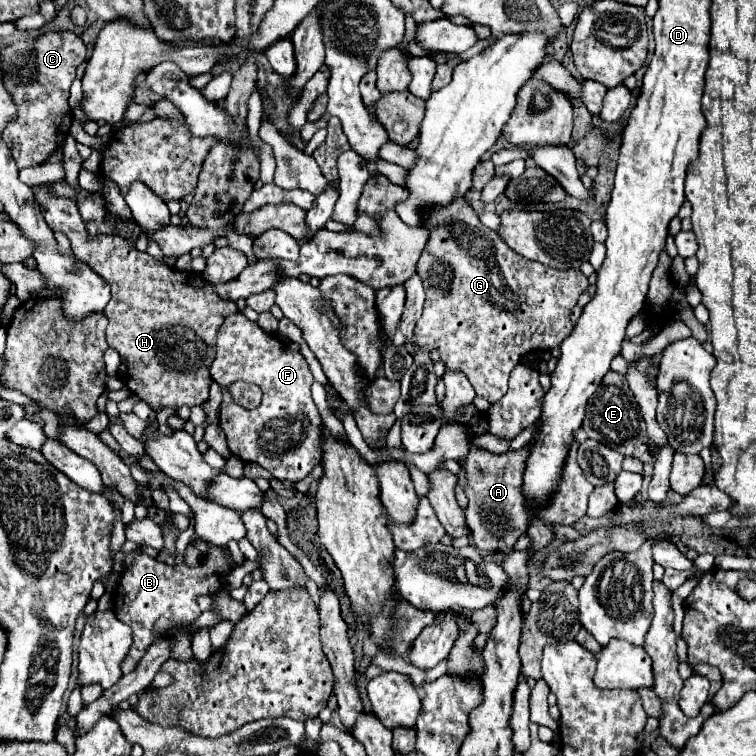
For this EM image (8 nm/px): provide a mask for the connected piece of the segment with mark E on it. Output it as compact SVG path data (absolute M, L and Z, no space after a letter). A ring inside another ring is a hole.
M608 372L600 384L600 388L590 396L588 408L586 408L586 418L584 418L584 432L588 438L602 440L608 444L612 450L620 452L622 456L636 456L644 464L650 462L654 464L658 448L648 440L646 428L644 428L644 418L640 416L640 408L636 404L636 398L632 396L632 390L628 388L628 382L624 374L618 372Z

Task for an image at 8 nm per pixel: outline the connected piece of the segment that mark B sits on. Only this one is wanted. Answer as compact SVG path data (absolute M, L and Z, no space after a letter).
M208 544L208 552L202 554L200 562L196 566L168 566L160 560L140 552L138 548L134 560L120 576L118 588L114 590L114 614L132 628L132 646L128 656L122 662L122 674L128 674L136 668L138 660L144 656L146 648L160 638L166 630L180 624L192 624L200 616L198 608L198 596L214 596L226 586L226 578L238 564L234 562L232 554L224 546L212 546Z

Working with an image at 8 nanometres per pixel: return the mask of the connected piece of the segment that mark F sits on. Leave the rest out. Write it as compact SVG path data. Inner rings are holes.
M236 312L228 316L218 330L212 378L220 386L244 380L258 384L262 390L262 402L252 410L232 402L228 392L224 394L220 404L220 426L226 432L228 448L234 456L264 466L278 480L298 482L314 470L322 460L324 422L310 392L314 376L300 352L286 348L274 334L264 332L256 322Z

